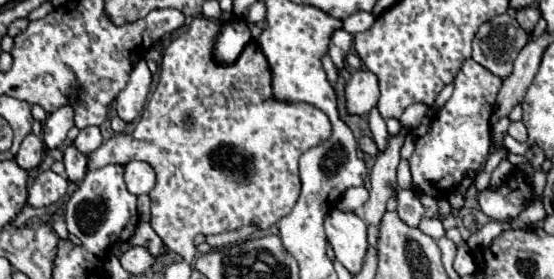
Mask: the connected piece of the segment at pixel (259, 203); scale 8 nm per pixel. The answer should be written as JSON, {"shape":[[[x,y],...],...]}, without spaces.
{"shape":[[[199,16],[191,22],[191,26],[179,36],[175,38],[167,48],[163,48],[163,60],[161,60],[161,72],[159,72],[159,84],[155,88],[155,92],[151,94],[139,122],[135,124],[133,132],[131,134],[117,134],[113,136],[111,140],[103,142],[95,152],[91,152],[91,156],[87,156],[87,170],[97,170],[97,168],[103,168],[107,164],[125,164],[125,160],[131,160],[131,158],[139,158],[139,160],[145,160],[149,162],[155,172],[157,172],[157,184],[155,188],[149,192],[151,196],[151,226],[153,230],[163,238],[165,246],[177,254],[181,254],[187,262],[191,262],[195,256],[195,236],[197,234],[219,234],[219,232],[225,232],[225,230],[235,230],[235,228],[241,228],[241,226],[247,226],[247,224],[253,224],[261,230],[267,230],[269,226],[273,226],[275,222],[279,222],[283,216],[287,216],[297,198],[299,198],[299,192],[301,192],[301,178],[299,178],[299,168],[297,168],[297,160],[299,156],[313,148],[313,146],[319,146],[323,140],[327,140],[331,136],[331,122],[327,118],[327,114],[323,114],[319,108],[315,108],[313,104],[307,104],[307,102],[283,102],[283,100],[275,100],[273,96],[273,88],[271,88],[271,68],[267,64],[267,58],[263,56],[259,44],[255,40],[251,40],[251,44],[247,44],[247,48],[243,48],[243,52],[239,54],[239,60],[235,60],[235,64],[215,64],[215,58],[213,58],[213,46],[215,46],[215,36],[219,34],[219,28],[221,24],[217,20],[209,20],[205,16]]]}

